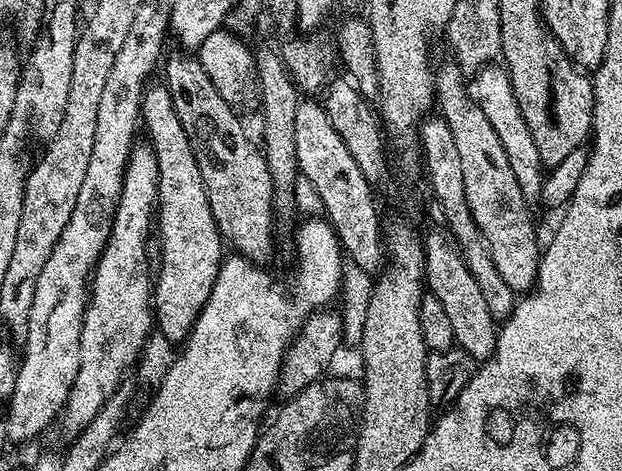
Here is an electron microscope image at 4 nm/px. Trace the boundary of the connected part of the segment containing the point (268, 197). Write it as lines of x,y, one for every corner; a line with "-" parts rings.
193,54
176,55
172,59
168,59
169,58
165,60
165,63
167,63
164,86
170,90
172,105
180,117
180,125
184,125
184,133
188,133
188,141
192,145
194,156
200,165
200,173
202,174
202,180
204,181
204,189
208,193
208,205
214,209
214,220
218,226
218,231
222,234
223,240
225,240
229,246
230,243
234,246
233,250
237,252
237,254
249,259
251,263
259,265
265,264
267,262
265,259
269,257
270,250
274,247
273,241
270,240
270,235
272,236
272,228
275,226
275,216
272,214
272,208
274,207
274,189
272,176
269,175
269,170
266,167
266,158
260,150
259,144
257,142
254,144
253,141
246,136
246,131
242,128
241,121
238,120
238,118
240,118
239,112
232,106
231,100
220,97
220,93
216,89
216,85
212,85
212,77
206,72
206,68
202,66
201,61

